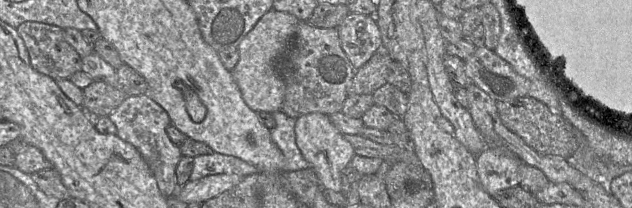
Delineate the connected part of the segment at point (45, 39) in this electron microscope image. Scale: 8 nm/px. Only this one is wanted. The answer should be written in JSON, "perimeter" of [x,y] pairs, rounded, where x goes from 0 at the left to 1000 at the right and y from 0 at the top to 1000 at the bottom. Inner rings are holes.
{"perimeter":[[[43,101],[25,144],[43,236],[47,308],[59,346],[92,385],[109,380],[130,337],[130,279],[103,192],[101,139]]]}

